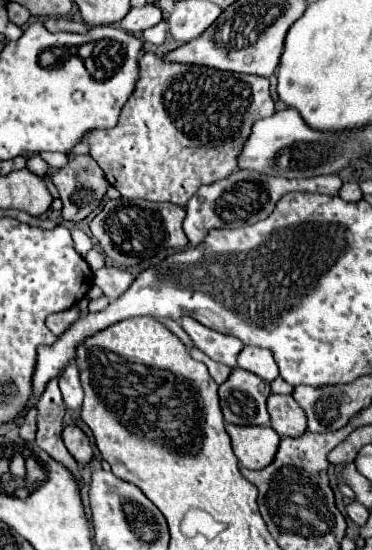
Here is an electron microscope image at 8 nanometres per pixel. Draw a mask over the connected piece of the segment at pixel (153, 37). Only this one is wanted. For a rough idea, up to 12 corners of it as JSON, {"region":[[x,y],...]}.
{"region":[[162,21],[148,31],[148,41],[162,45],[168,33],[168,23]]}

